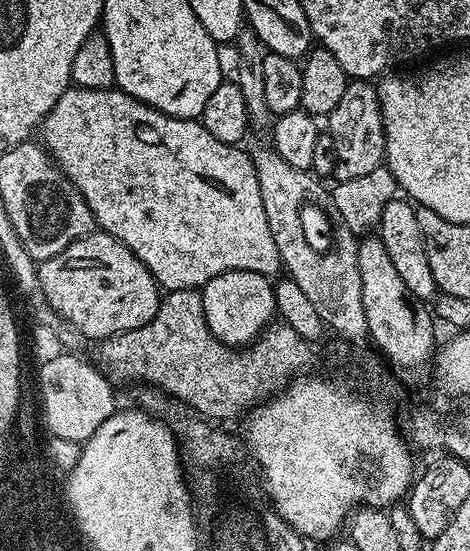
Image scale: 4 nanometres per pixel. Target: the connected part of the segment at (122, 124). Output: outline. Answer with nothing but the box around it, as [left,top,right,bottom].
[41,85,282,291]

